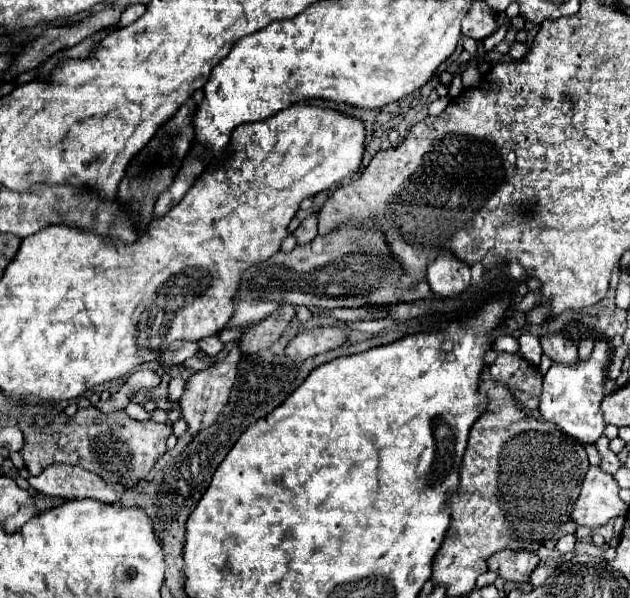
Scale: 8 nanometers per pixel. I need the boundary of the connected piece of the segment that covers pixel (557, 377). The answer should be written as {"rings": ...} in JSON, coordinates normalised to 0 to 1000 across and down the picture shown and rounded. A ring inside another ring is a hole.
{"rings":[[[948,567],[941,590],[929,604],[916,604],[910,610],[878,607],[862,634],[862,664],[856,687],[868,704],[887,711],[900,727],[913,731],[919,741],[944,741],[960,717],[960,701],[954,691],[954,671],[960,664],[960,624],[970,610],[973,584],[963,567]]]}

